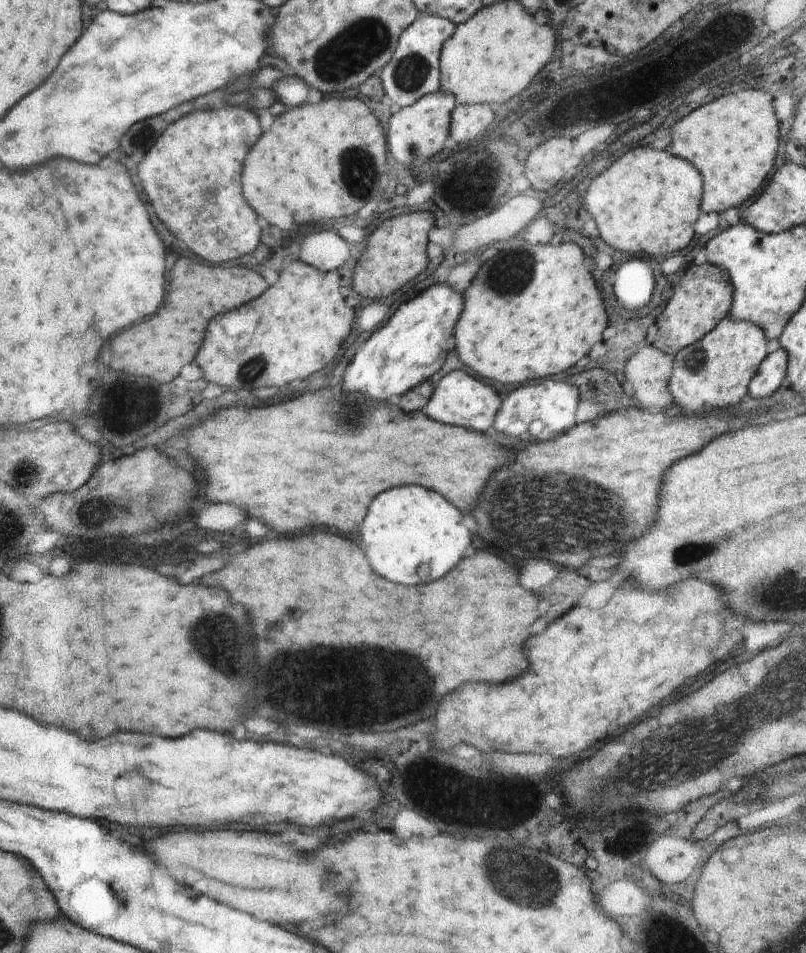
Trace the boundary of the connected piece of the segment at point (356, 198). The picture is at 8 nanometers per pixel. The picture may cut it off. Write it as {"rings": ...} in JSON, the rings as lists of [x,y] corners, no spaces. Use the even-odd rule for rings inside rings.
{"rings":[[[323,98],[317,103],[306,103],[302,106],[291,107],[288,111],[274,117],[274,122],[270,126],[270,130],[266,130],[260,140],[254,144],[254,148],[248,152],[246,162],[244,162],[244,172],[242,172],[242,188],[244,188],[244,196],[248,200],[248,204],[252,206],[262,218],[266,218],[270,224],[279,229],[290,231],[304,226],[308,220],[312,218],[342,218],[342,216],[352,216],[362,210],[364,204],[368,204],[370,200],[380,197],[382,190],[382,177],[391,173],[391,169],[386,163],[386,145],[387,138],[384,136],[384,131],[380,122],[374,115],[374,111],[365,103],[355,98]]]}

